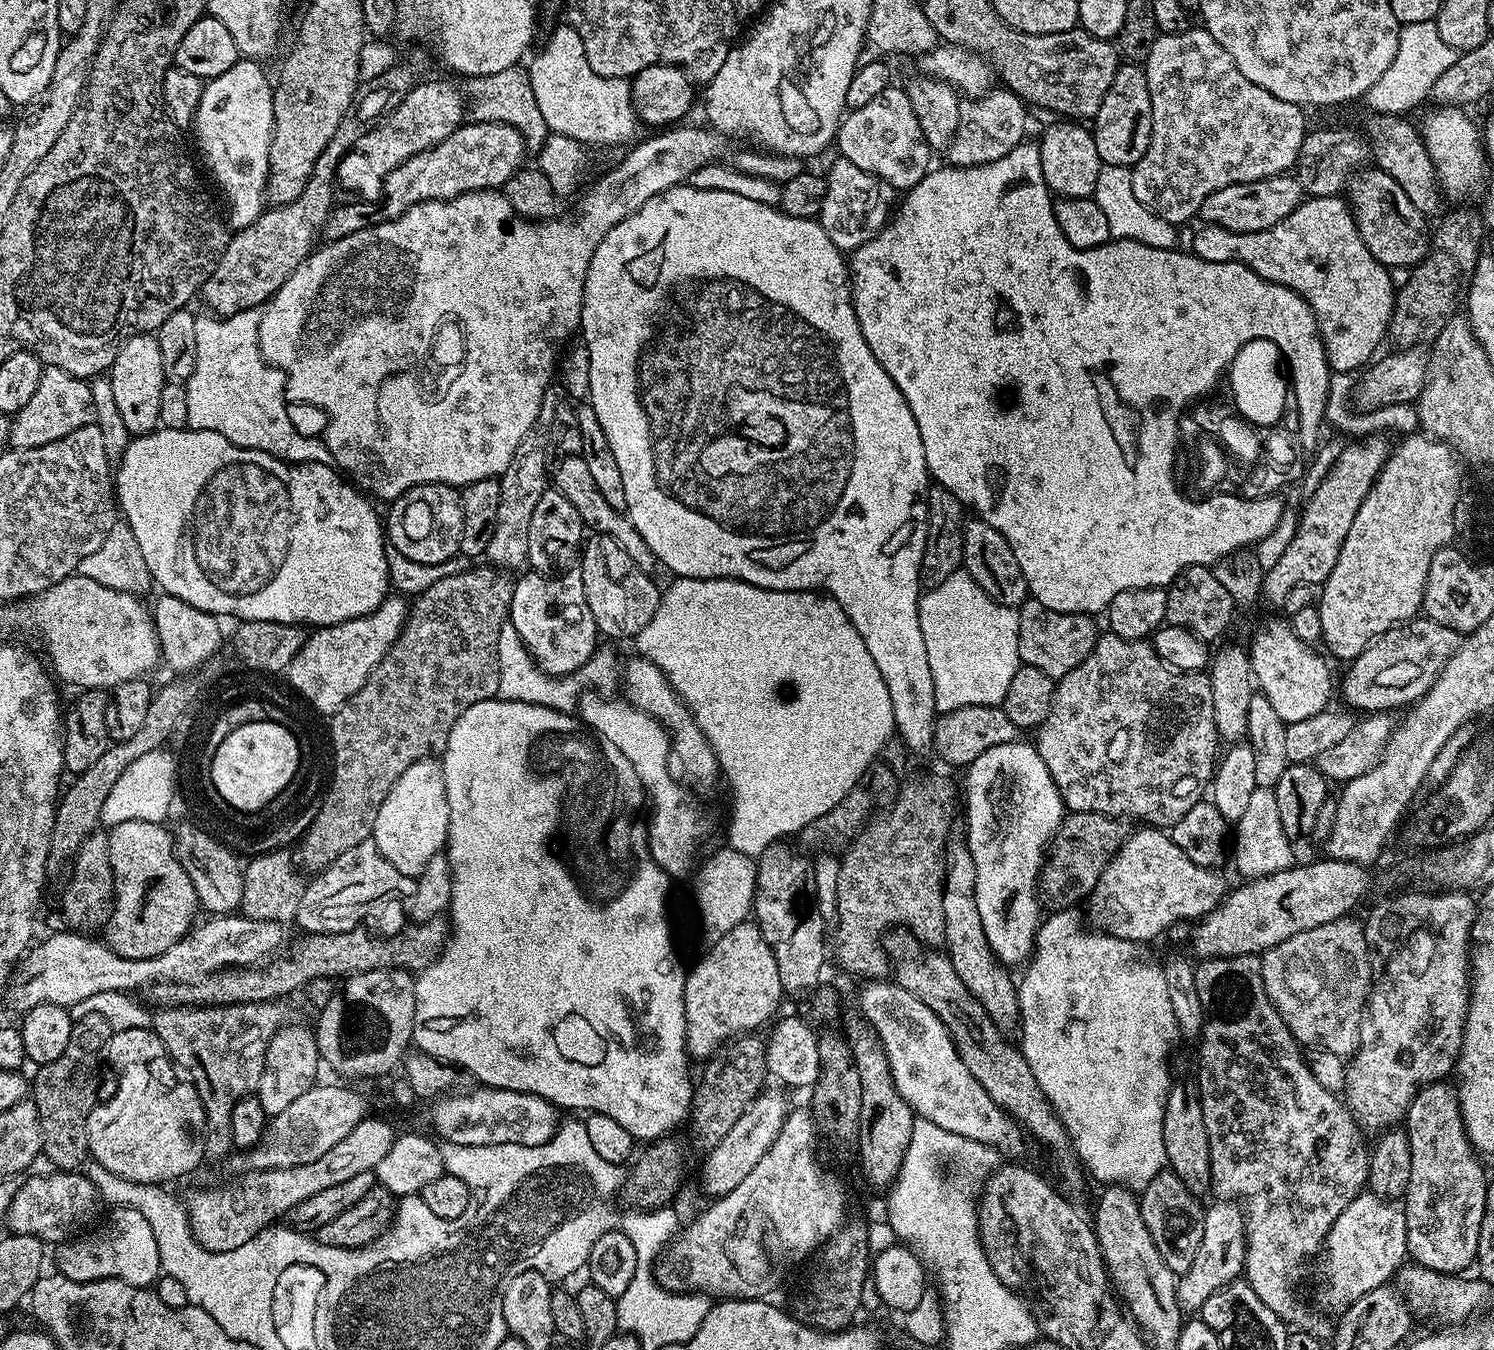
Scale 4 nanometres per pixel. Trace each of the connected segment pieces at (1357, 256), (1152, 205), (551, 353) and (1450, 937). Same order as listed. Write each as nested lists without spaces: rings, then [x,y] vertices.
[[[1340,196],[1305,199],[1286,218],[1282,218],[1282,222],[1261,232],[1235,232],[1217,224],[1204,224],[1193,234],[1190,251],[1206,262],[1236,260],[1262,278],[1297,292],[1316,316],[1318,335],[1324,341],[1324,353],[1333,373],[1363,369],[1377,355],[1376,347],[1388,336],[1388,323],[1392,321],[1392,308],[1396,305],[1391,271],[1379,264],[1370,250],[1366,250],[1356,229],[1352,209]]]
[[[1200,26],[1189,27],[1182,34],[1160,34],[1152,44],[1144,76],[1150,90],[1152,107],[1152,133],[1146,154],[1132,168],[1134,198],[1142,202],[1158,218],[1183,226],[1200,211],[1202,202],[1226,186],[1254,182],[1295,169],[1296,159],[1306,135],[1305,109],[1299,104],[1282,102],[1270,90],[1256,86],[1234,66],[1234,58],[1218,46],[1215,38]]]
[[[669,127],[661,131],[664,132],[661,136],[652,136],[649,140],[642,141],[637,148],[630,149],[621,164],[614,165],[601,180],[593,182],[592,189],[581,198],[580,205],[572,216],[572,224],[568,220],[560,220],[561,218],[534,221],[520,216],[500,190],[467,192],[455,196],[453,200],[423,200],[421,204],[405,207],[397,220],[385,218],[381,224],[358,230],[341,240],[325,243],[325,248],[317,247],[300,263],[298,270],[294,270],[294,274],[286,278],[283,286],[260,312],[260,354],[272,367],[282,369],[286,392],[291,399],[293,396],[304,404],[313,404],[329,416],[322,443],[328,447],[335,467],[347,474],[357,489],[371,494],[377,501],[380,499],[391,502],[403,492],[410,491],[415,484],[463,486],[503,476],[522,438],[526,438],[537,427],[540,408],[546,402],[547,396],[544,395],[552,380],[552,371],[557,371],[558,361],[562,356],[560,347],[572,335],[580,332],[586,270],[590,270],[590,258],[594,258],[594,250],[598,250],[602,238],[606,238],[606,234],[614,230],[618,222],[634,214],[659,192],[691,181],[688,179],[699,168],[707,169],[713,163],[711,160],[723,150],[726,140],[721,133],[707,127],[684,127]]]
[[[1404,890],[1404,891],[1412,891],[1412,892],[1404,892],[1401,896],[1392,896],[1389,900],[1384,900],[1381,904],[1376,904],[1372,908],[1372,913],[1369,914],[1368,920],[1365,919],[1363,921],[1364,926],[1364,937],[1366,938],[1366,942],[1368,943],[1368,947],[1370,949],[1371,955],[1374,957],[1372,960],[1372,986],[1368,993],[1368,1002],[1366,1005],[1366,1015],[1363,1017],[1362,1023],[1360,1025],[1360,1046],[1359,1049],[1352,1053],[1350,1059],[1347,1061],[1346,1067],[1344,1069],[1345,1072],[1345,1084],[1344,1089],[1342,1091],[1343,1099],[1346,1101],[1346,1107],[1349,1112],[1351,1112],[1353,1119],[1356,1120],[1357,1124],[1361,1129],[1367,1130],[1367,1128],[1380,1128],[1379,1130],[1388,1130],[1393,1126],[1399,1125],[1396,1124],[1405,1119],[1408,1115],[1408,1107],[1410,1106],[1410,1102],[1416,1096],[1417,1092],[1420,1091],[1421,1088],[1426,1084],[1434,1084],[1440,1081],[1443,1081],[1445,1078],[1451,1077],[1453,1075],[1456,1059],[1460,1056],[1460,1047],[1462,1046],[1462,1042],[1464,1041],[1464,1022],[1468,1017],[1468,997],[1470,995],[1470,937],[1472,935],[1472,923],[1476,920],[1476,914],[1478,911],[1477,905],[1474,903],[1474,900],[1471,900],[1471,895],[1465,894],[1460,890],[1448,890],[1443,894],[1429,894],[1424,890]]]

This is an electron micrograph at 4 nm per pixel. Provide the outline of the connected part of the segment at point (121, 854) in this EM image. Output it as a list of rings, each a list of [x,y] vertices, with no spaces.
[[[135,820],[134,822],[122,822],[121,824],[111,825],[109,836],[106,836],[106,855],[110,866],[112,867],[112,891],[114,893],[114,899],[112,902],[112,909],[110,915],[106,921],[106,931],[108,930],[108,937],[106,937],[106,943],[113,949],[118,955],[126,959],[148,959],[154,958],[156,955],[162,954],[168,947],[178,943],[185,935],[187,935],[190,929],[193,927],[196,912],[198,913],[198,905],[196,902],[196,891],[194,886],[190,882],[190,878],[183,864],[181,864],[178,857],[176,857],[176,850],[174,847],[174,836],[171,831],[164,829],[163,823],[155,824],[154,822],[142,822],[141,820]]]

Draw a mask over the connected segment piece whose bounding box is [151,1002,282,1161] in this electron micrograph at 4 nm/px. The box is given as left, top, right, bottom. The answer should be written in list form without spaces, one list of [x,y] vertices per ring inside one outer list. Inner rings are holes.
[[[272,1002],[259,1004],[218,1004],[215,1006],[184,1006],[164,1008],[152,1017],[151,1029],[160,1035],[165,1050],[181,1069],[189,1072],[190,1083],[196,1087],[204,1107],[204,1154],[210,1161],[224,1160],[234,1152],[234,1130],[230,1126],[232,1111],[243,1096],[253,1095],[259,1089],[268,1043],[282,1026],[280,1012]]]

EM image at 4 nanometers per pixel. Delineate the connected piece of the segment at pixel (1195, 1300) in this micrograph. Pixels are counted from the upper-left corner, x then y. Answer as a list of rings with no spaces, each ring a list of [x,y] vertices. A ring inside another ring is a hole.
[[[1209,1215],[1204,1222],[1202,1242],[1198,1246],[1198,1254],[1194,1254],[1194,1262],[1188,1272],[1179,1277],[1176,1296],[1180,1299],[1180,1307],[1185,1313],[1199,1313],[1200,1307],[1210,1298],[1210,1294],[1228,1287],[1244,1271],[1244,1250],[1246,1247],[1246,1224],[1236,1216]]]

